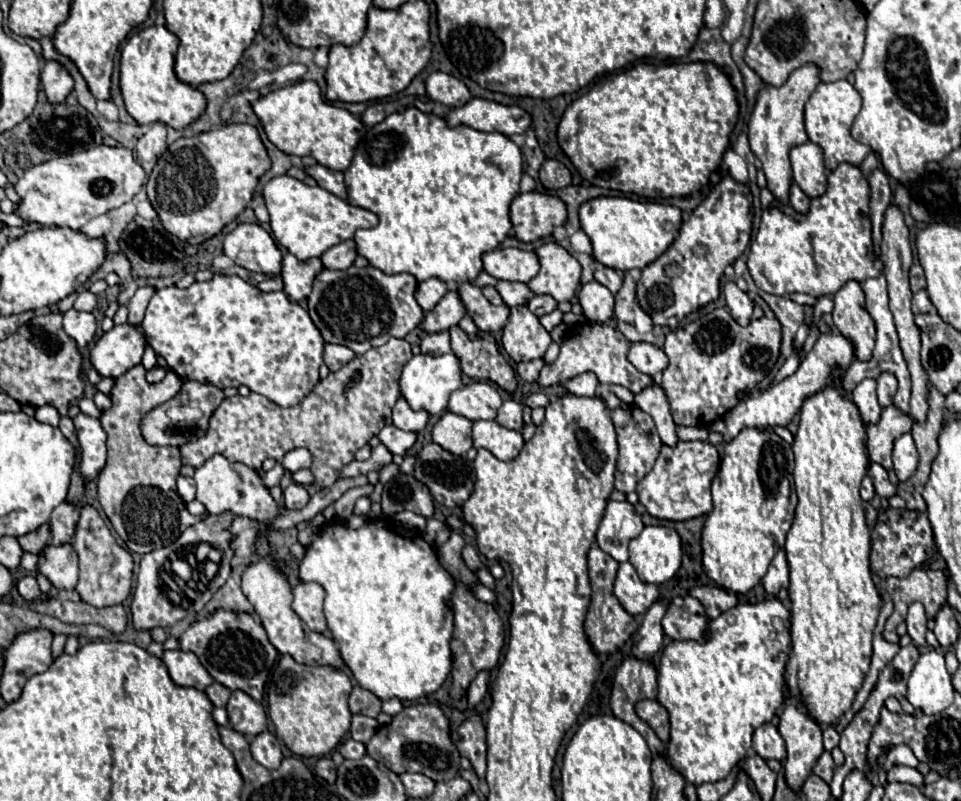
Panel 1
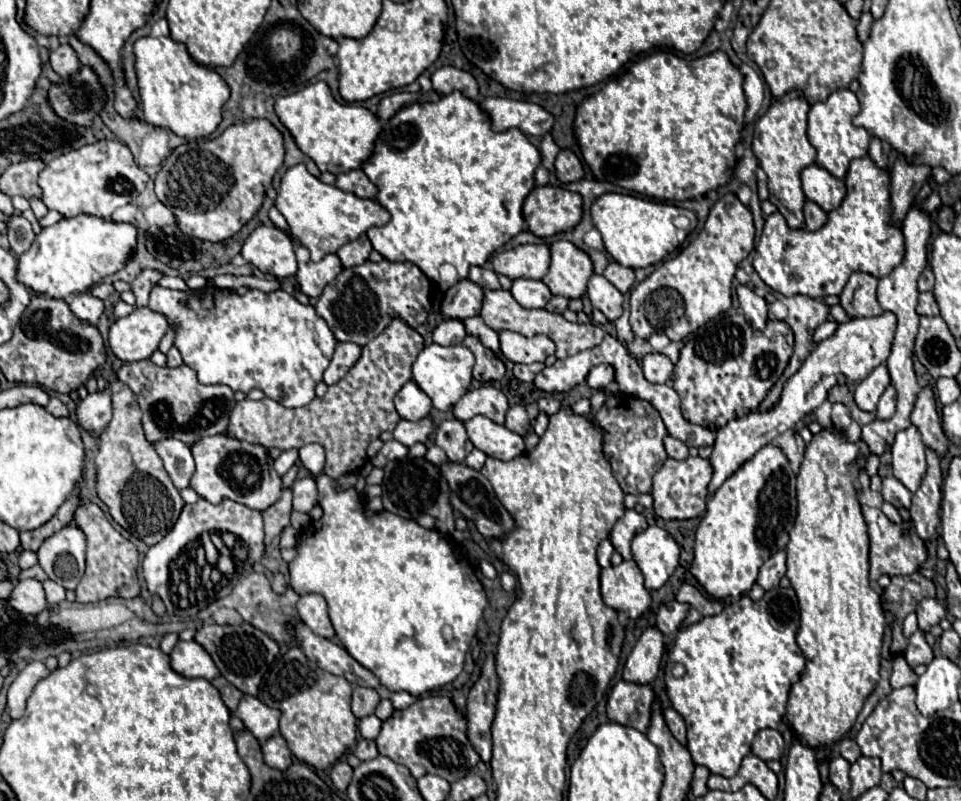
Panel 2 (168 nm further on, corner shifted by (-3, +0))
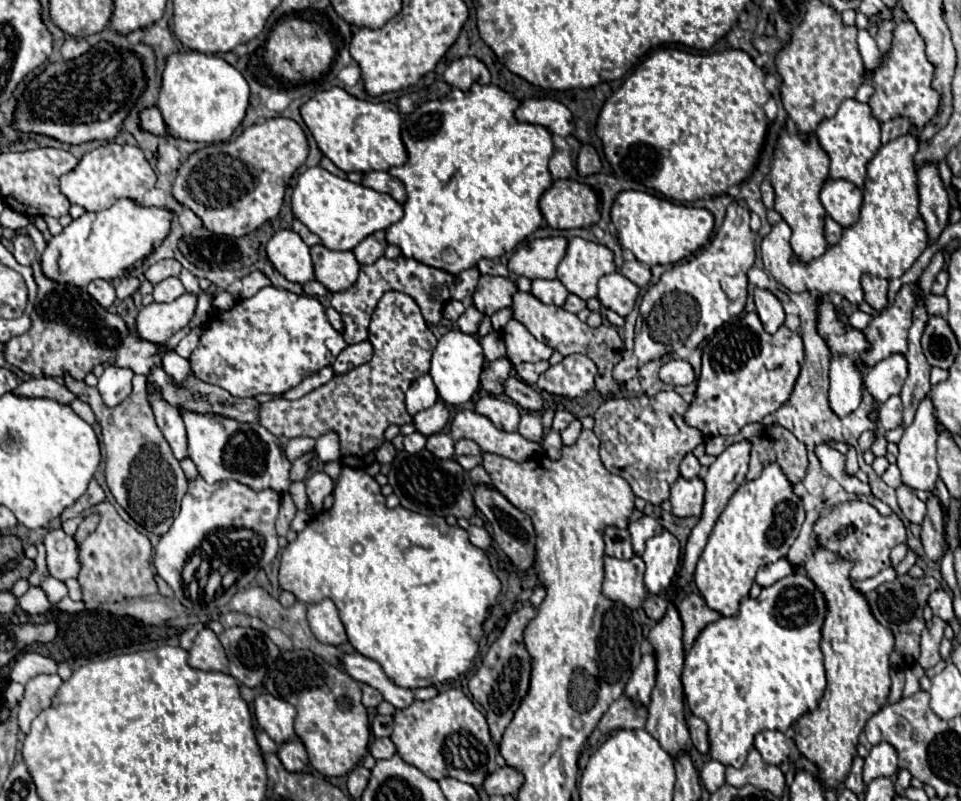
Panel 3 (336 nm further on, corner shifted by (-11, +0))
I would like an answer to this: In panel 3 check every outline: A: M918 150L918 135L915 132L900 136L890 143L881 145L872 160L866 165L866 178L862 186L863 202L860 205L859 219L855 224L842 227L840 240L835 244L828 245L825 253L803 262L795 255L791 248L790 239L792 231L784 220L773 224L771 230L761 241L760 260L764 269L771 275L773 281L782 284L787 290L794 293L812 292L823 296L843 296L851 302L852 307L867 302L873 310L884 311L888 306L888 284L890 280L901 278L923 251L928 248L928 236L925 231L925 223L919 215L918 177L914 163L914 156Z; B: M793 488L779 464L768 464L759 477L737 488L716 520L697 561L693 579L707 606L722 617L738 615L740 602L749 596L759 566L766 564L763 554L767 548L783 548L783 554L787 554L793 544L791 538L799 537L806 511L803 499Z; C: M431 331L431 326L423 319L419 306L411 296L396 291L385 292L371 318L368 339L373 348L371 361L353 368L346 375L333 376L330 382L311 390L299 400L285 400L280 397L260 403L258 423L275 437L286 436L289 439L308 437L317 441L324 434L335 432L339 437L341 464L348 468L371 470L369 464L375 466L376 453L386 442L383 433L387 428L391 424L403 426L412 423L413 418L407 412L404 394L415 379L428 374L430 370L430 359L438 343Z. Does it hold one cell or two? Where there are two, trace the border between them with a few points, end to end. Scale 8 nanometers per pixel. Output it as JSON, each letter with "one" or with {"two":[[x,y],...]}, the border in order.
{"A":{"two":[[888,281],[879,275],[863,273],[860,276],[859,282],[864,301]]},"B":"one","C":"one"}

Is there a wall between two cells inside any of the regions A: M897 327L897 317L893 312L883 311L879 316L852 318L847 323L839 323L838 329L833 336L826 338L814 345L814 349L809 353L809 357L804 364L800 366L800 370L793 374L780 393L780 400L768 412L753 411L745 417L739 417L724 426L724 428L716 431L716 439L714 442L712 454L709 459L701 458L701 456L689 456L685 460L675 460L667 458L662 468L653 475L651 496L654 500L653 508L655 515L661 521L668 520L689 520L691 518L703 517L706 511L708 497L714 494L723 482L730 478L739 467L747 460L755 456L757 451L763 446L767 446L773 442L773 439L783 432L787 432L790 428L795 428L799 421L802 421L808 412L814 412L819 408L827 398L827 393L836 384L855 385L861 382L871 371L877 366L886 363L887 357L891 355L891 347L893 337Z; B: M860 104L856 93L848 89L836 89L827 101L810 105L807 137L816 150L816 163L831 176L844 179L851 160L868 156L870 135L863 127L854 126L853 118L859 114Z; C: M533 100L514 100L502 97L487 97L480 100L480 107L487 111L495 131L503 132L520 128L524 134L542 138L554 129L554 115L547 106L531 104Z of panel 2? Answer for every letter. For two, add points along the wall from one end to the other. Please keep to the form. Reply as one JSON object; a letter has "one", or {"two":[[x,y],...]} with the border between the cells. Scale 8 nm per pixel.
{"A":{"two":[[708,459],[712,469],[712,475],[706,488],[709,495]]},"B":"one","C":"one"}

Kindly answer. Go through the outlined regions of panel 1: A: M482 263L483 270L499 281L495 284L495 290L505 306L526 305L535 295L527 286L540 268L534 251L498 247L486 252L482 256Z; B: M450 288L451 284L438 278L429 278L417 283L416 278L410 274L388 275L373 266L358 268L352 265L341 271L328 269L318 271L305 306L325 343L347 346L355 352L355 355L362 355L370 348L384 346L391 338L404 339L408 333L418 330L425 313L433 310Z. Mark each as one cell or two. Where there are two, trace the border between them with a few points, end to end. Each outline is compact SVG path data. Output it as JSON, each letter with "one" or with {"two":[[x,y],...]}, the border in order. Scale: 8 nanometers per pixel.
{"A":{"two":[[498,280],[512,281],[526,283]]},"B":{"two":[[417,283],[414,290],[415,301],[425,312]]}}

